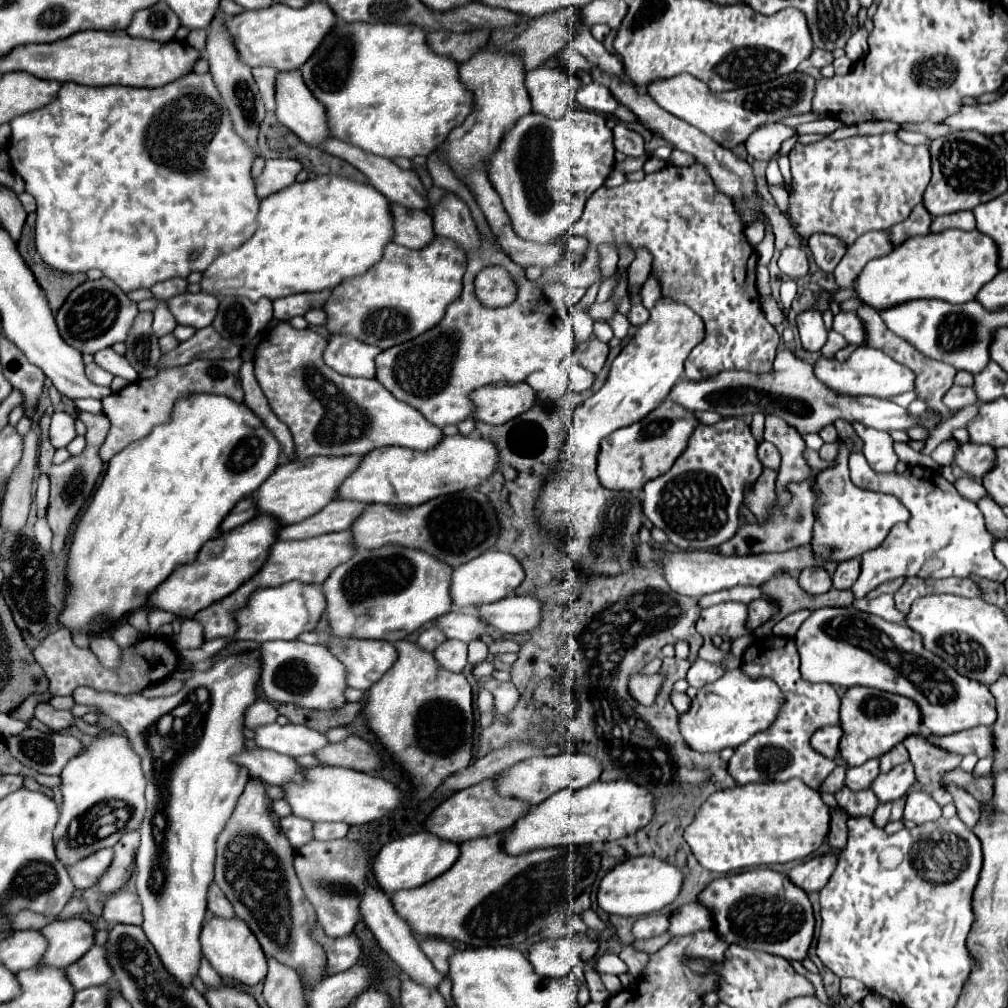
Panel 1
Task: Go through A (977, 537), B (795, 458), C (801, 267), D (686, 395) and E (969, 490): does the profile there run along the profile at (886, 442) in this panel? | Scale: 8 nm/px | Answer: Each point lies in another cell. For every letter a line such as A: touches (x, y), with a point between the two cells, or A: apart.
A: touches (871, 466)
B: apart
C: apart
D: touches (869, 428)
E: apart

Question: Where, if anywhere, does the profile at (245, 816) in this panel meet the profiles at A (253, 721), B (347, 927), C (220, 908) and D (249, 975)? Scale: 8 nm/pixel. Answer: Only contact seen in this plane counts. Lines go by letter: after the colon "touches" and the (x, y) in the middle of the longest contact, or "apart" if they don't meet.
A: apart
B: touches (303, 889)
C: touches (225, 896)
D: touches (252, 933)

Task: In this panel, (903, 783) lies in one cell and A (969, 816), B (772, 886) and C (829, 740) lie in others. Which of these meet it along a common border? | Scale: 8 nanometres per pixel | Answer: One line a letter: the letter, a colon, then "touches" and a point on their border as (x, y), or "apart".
A: apart
B: apart
C: apart

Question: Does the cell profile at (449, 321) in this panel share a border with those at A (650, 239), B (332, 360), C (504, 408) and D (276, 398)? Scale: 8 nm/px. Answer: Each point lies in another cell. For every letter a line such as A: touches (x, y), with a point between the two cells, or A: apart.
A: touches (536, 286)
B: touches (374, 364)
C: touches (487, 385)
D: touches (407, 403)

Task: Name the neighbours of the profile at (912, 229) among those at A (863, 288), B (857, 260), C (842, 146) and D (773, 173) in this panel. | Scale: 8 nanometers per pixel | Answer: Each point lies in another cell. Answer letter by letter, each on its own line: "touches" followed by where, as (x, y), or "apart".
A: touches (910, 238)
B: touches (889, 238)
C: touches (906, 218)
D: apart

